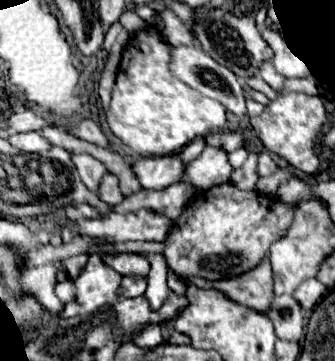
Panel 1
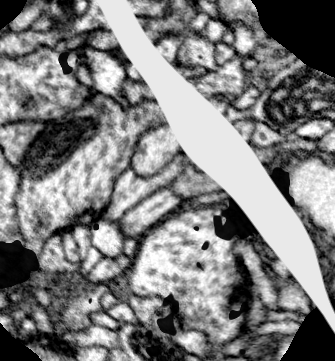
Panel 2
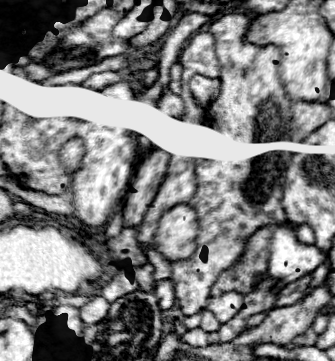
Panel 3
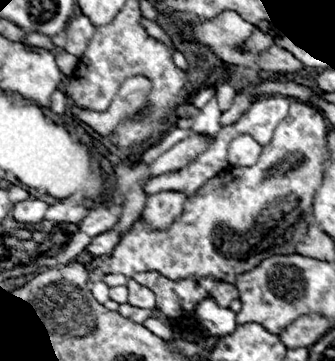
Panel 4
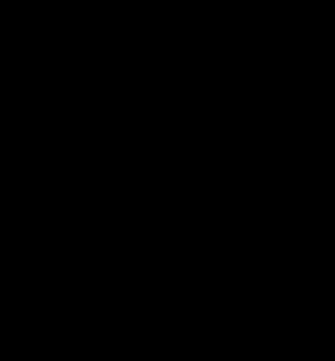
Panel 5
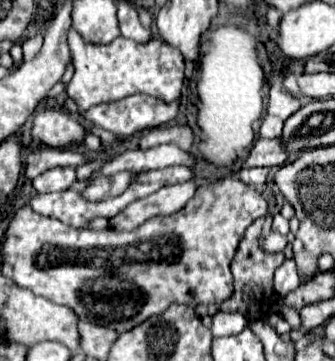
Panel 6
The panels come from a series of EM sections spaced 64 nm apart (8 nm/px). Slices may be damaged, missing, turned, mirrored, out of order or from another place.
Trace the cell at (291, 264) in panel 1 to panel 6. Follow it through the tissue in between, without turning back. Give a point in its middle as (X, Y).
(20, 317)

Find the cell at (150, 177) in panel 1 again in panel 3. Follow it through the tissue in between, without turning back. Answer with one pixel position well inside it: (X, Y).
(150, 174)

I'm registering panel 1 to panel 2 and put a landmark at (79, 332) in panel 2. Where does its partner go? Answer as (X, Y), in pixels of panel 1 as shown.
(300, 96)

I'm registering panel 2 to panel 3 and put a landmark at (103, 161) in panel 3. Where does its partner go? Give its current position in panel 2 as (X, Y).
(165, 262)

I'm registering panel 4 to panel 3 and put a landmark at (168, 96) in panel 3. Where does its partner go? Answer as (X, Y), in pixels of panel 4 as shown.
(209, 125)

